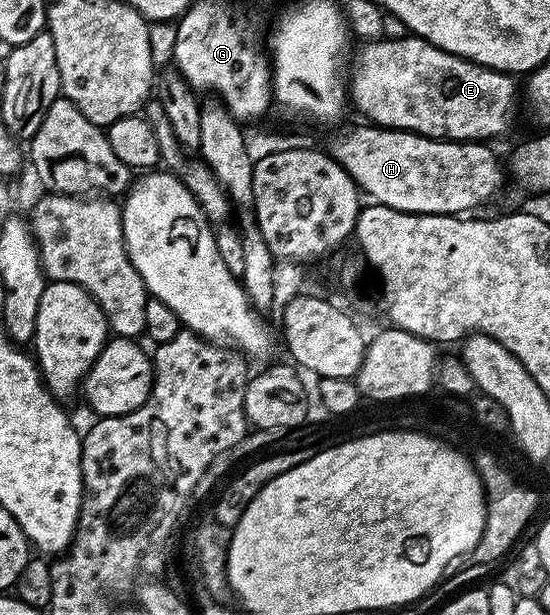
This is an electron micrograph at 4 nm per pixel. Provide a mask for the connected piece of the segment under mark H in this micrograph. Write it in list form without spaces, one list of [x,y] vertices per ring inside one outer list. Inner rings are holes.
[[[371,123],[352,125],[332,141],[330,155],[373,202],[403,213],[468,215],[506,185],[506,169],[491,144],[441,141],[408,129],[386,129]]]

